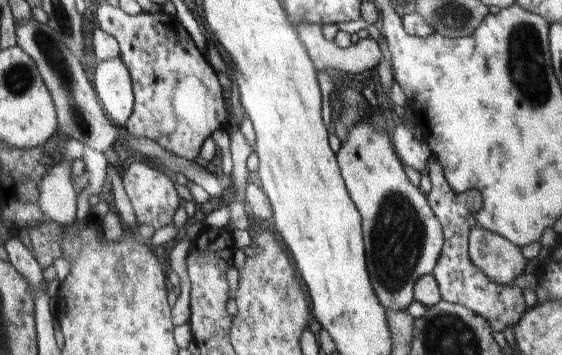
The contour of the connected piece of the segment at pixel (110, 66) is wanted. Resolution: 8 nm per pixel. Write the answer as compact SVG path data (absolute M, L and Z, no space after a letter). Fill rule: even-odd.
M117 56L106 61L99 61L95 68L93 88L103 104L107 116L114 120L119 127L124 127L134 111L134 92L132 89L132 78L129 69L125 66L124 60Z

